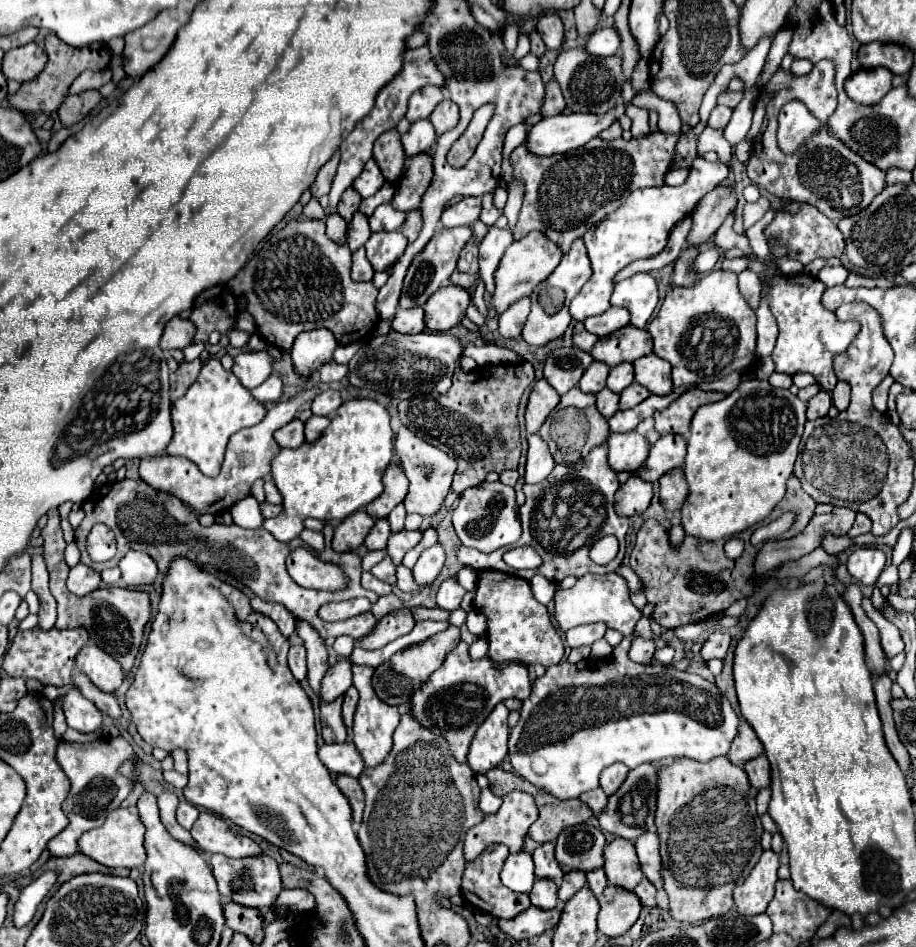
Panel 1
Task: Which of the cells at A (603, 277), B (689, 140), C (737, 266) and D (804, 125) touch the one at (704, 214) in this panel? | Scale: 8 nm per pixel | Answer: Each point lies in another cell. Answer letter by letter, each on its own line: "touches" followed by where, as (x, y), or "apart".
A: touches (703, 197)
B: apart
C: apart
D: apart

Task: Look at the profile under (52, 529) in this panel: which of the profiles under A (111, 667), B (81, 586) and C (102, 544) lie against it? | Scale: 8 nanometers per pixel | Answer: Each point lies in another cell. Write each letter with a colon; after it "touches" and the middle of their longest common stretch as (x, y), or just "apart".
A: touches (110, 655)
B: touches (76, 594)
C: apart

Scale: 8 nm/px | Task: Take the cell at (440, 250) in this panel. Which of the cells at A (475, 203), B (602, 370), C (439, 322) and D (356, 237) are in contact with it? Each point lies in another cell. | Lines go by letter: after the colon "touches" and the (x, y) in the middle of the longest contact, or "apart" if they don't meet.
A: touches (454, 226)
B: apart
C: touches (434, 292)
D: apart

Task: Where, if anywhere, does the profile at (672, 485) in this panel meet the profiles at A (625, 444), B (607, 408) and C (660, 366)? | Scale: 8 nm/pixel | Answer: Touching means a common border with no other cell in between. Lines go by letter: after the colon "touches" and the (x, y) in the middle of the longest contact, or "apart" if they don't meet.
A: apart
B: apart
C: apart

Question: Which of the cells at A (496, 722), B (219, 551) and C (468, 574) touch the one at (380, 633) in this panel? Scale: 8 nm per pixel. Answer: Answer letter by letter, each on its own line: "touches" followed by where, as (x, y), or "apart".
A: apart
B: touches (369, 633)
C: apart

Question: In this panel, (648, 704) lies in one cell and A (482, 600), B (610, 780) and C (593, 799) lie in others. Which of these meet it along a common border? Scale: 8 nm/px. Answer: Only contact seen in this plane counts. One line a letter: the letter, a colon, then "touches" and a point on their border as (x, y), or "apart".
A: touches (554, 664)
B: touches (608, 766)
C: touches (587, 791)

